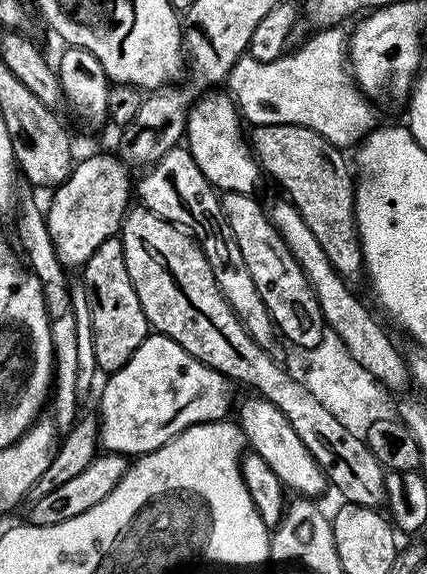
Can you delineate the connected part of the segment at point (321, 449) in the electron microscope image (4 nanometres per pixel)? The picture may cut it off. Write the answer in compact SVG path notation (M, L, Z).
M136 204L124 216L120 225L119 240L124 249L126 272L130 272L130 280L134 284L134 292L138 292L138 304L142 304L142 312L146 316L149 327L155 333L164 334L170 340L182 344L190 356L194 356L211 370L217 370L233 383L245 382L253 386L255 393L274 404L290 420L290 428L298 432L298 440L306 444L310 456L323 468L331 489L341 494L344 502L353 502L359 506L380 508L388 501L384 475L386 470L376 459L374 452L363 438L341 425L340 421L310 392L299 377L290 371L283 370L271 357L269 351L262 349L246 332L244 325L238 320L236 313L230 308L226 296L218 288L218 280L214 280L214 272L210 264L206 264L206 256L196 247L191 238L187 238L174 224L162 220L154 212L150 212L143 204Z

